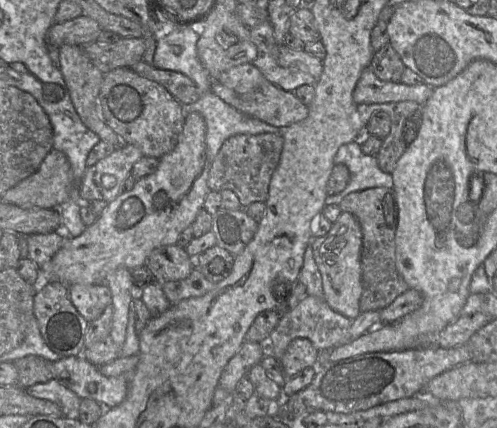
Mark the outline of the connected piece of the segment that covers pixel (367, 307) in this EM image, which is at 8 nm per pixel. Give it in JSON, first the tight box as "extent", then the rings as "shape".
{"extent":[338,188,409,312],"shape":[[[369,188],[349,193],[338,205],[342,212],[348,212],[357,219],[362,231],[363,291],[360,310],[361,312],[381,310],[409,289],[396,265],[395,234],[399,220],[396,193],[393,188]]]}

